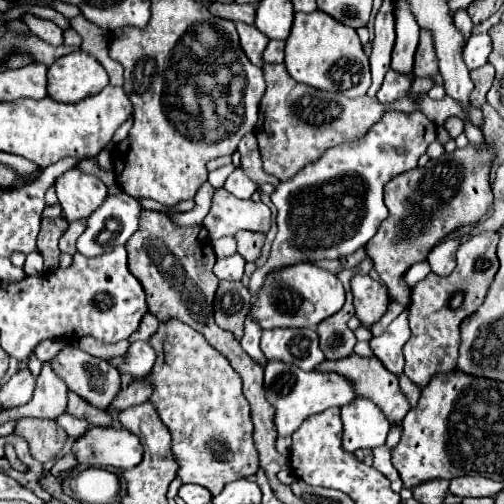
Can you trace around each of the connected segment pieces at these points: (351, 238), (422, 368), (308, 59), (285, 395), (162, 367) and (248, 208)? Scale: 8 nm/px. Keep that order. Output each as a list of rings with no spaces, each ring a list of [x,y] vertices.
[[[389,109],[363,139],[327,149],[317,163],[303,167],[295,177],[281,181],[271,195],[271,201],[277,207],[279,231],[271,243],[267,263],[251,275],[251,295],[255,297],[259,293],[263,279],[271,271],[297,263],[315,263],[319,259],[341,259],[359,247],[365,247],[387,217],[387,207],[381,197],[385,183],[395,175],[417,167],[419,157],[435,137],[437,125],[419,109],[413,113]]]
[[[481,231],[469,241],[461,243],[457,249],[457,267],[451,275],[441,277],[429,273],[411,289],[409,303],[409,327],[411,337],[403,347],[405,353],[405,375],[425,387],[435,373],[447,373],[455,369],[457,349],[459,349],[459,325],[463,319],[473,315],[483,303],[487,289],[499,269],[499,259],[495,255],[499,235],[495,231]]]
[[[323,11],[295,13],[291,35],[285,41],[285,67],[295,81],[345,97],[363,97],[371,87],[369,59],[355,29],[335,21]]]
[[[267,361],[265,393],[267,393],[267,401],[275,407],[275,429],[279,437],[291,435],[307,417],[321,413],[329,407],[343,407],[357,397],[351,381],[347,381],[337,373],[319,373],[319,371],[307,373],[283,361]]]
[[[177,319],[159,323],[157,331],[149,337],[147,343],[153,347],[157,359],[153,369],[141,379],[145,379],[153,387],[149,403],[155,405],[161,421],[171,431],[171,451],[175,463],[179,465],[177,475],[181,477],[181,481],[189,479],[183,483],[199,483],[207,487],[213,495],[217,495],[227,483],[255,475],[259,469],[259,461],[257,449],[253,445],[253,423],[249,417],[249,403],[241,393],[241,379],[239,375],[235,375],[231,363],[227,363],[227,359],[223,359],[223,355],[219,355],[219,351],[215,351],[215,347],[211,347],[207,339],[203,339],[203,335],[199,335],[185,323],[179,323]]]
[[[217,189],[213,195],[211,209],[207,213],[202,225],[207,229],[210,240],[224,236],[233,236],[240,230],[255,231],[267,234],[271,227],[271,210],[263,202],[253,199],[237,199],[225,189]]]

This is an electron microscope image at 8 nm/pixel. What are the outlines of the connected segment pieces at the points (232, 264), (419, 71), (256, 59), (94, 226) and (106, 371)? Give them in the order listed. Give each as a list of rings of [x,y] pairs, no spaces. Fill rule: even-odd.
[[[235,253],[231,257],[217,259],[217,263],[213,267],[213,273],[219,279],[225,279],[225,281],[241,281],[243,269],[245,269],[245,259],[239,253]]]
[[[421,29],[419,37],[419,47],[415,53],[415,65],[413,71],[417,77],[427,77],[427,75],[437,75],[437,59],[435,59],[435,43],[431,39],[431,31]]]
[[[237,23],[237,33],[241,37],[243,51],[249,55],[249,61],[253,65],[263,67],[263,51],[269,39],[255,25],[247,25],[247,23]]]
[[[121,191],[109,195],[87,219],[87,229],[77,239],[77,251],[85,257],[95,257],[113,245],[125,245],[125,241],[139,229],[141,211],[143,207],[139,199]]]
[[[65,347],[53,361],[51,361],[55,373],[67,383],[67,387],[71,391],[75,391],[77,395],[81,395],[85,401],[89,401],[91,405],[99,407],[99,409],[107,409],[111,405],[111,401],[115,399],[115,395],[121,389],[121,377],[119,371],[115,367],[111,367],[107,361],[93,357],[81,349],[75,347]]]

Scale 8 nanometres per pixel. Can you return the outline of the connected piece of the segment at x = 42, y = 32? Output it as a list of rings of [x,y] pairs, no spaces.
[[[24,14],[21,19],[41,40],[48,42],[53,46],[63,44],[63,30],[53,21],[41,19],[32,14]]]

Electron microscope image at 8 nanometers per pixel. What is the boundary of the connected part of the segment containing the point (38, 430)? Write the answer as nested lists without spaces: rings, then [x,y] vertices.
[[[21,417],[15,423],[17,425],[13,433],[29,443],[32,457],[42,463],[55,459],[67,438],[67,433],[49,419]]]

